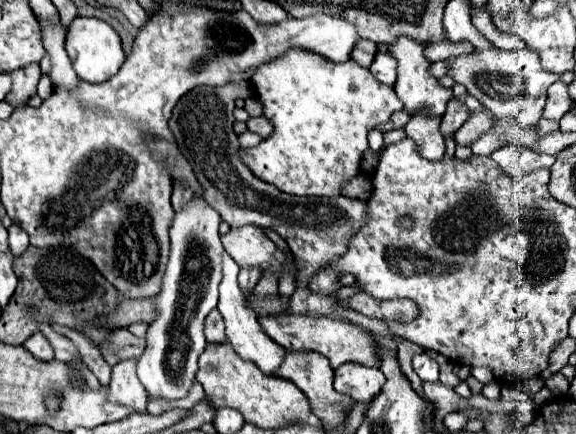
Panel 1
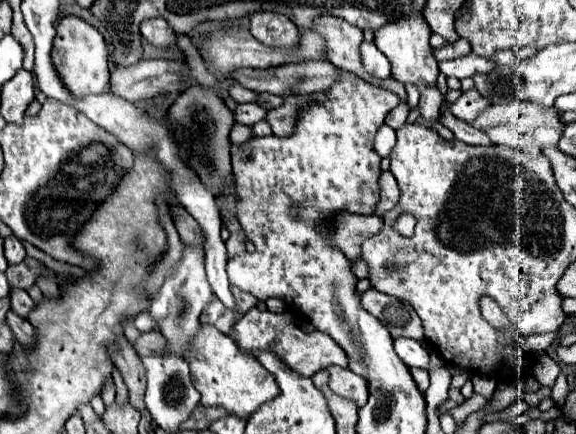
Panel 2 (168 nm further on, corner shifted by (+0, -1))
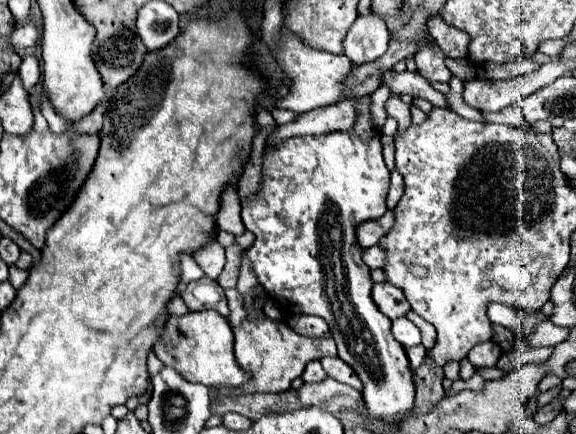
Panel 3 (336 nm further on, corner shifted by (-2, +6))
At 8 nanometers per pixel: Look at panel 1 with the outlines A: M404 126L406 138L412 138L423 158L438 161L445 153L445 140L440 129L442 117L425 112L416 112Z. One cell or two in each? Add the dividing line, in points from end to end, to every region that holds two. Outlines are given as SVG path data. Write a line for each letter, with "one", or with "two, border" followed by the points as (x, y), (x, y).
A: one

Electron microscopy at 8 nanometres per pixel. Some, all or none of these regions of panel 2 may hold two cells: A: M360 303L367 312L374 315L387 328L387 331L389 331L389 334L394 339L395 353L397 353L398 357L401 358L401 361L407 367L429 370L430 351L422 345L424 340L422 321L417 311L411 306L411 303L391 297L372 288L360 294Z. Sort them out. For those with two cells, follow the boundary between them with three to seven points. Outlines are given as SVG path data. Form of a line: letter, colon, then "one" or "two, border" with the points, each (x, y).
A: two, border (394, 339), (405, 336), (415, 338), (421, 342)

